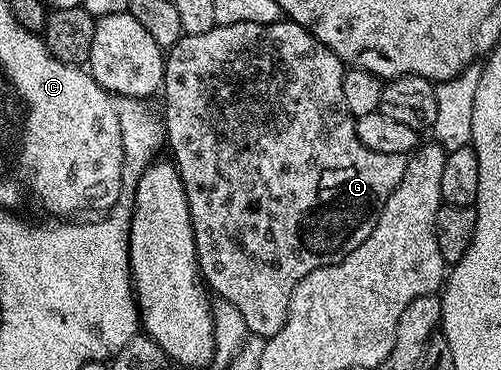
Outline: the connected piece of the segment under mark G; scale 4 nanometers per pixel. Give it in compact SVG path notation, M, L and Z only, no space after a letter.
M290 21L277 23L221 23L209 33L183 35L175 42L175 46L166 52L163 61L163 115L161 127L165 132L165 143L171 146L170 158L179 170L181 181L185 185L185 197L189 201L191 224L195 234L195 248L199 258L199 274L204 284L225 303L237 305L241 309L241 317L245 317L245 325L252 336L269 340L285 325L287 314L291 308L291 298L295 286L313 269L328 267L340 263L377 225L381 213L385 209L385 201L401 185L401 177L405 177L405 165L408 156L397 153L377 153L369 149L357 137L355 132L355 116L349 113L349 105L345 105L343 72L345 65L313 33L309 33L301 25Z

